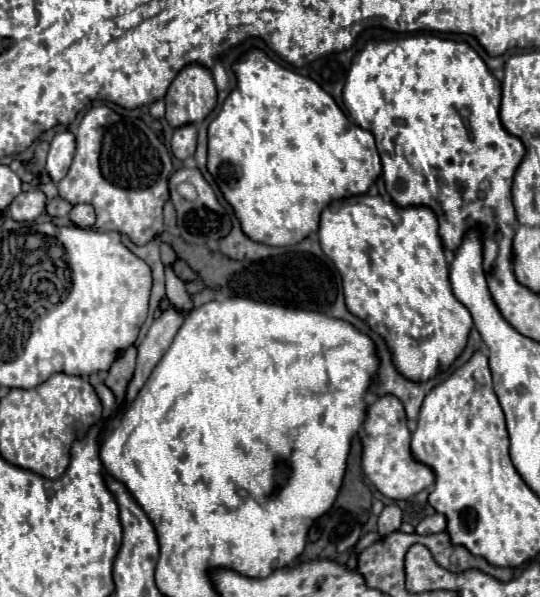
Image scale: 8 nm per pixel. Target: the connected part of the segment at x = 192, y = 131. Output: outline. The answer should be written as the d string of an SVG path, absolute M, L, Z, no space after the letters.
M188 123L188 125L182 125L182 127L174 129L170 149L172 149L174 157L178 157L182 161L186 157L192 157L194 151L196 151L196 127L192 123Z

